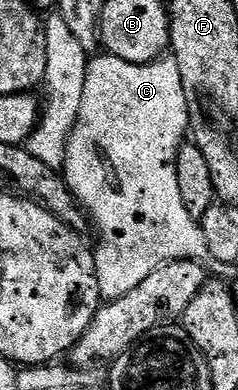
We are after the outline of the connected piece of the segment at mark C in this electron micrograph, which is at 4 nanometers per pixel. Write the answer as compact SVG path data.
M93 57L89 60L87 77L83 85L83 101L79 101L77 120L71 129L69 140L65 142L63 178L91 223L97 226L97 243L95 242L93 260L99 281L99 293L102 300L108 301L123 297L123 293L131 293L131 289L135 289L135 285L139 285L139 281L147 281L147 277L151 277L151 273L155 273L155 269L159 269L165 263L176 259L191 259L207 252L207 241L203 241L203 229L198 220L193 219L191 213L187 213L187 209L183 206L183 196L179 193L179 181L175 177L177 150L181 148L182 143L186 142L185 130L189 127L189 99L185 96L187 88L181 81L177 60L172 57L162 57L156 59L154 63L132 63L112 57L96 58Z

